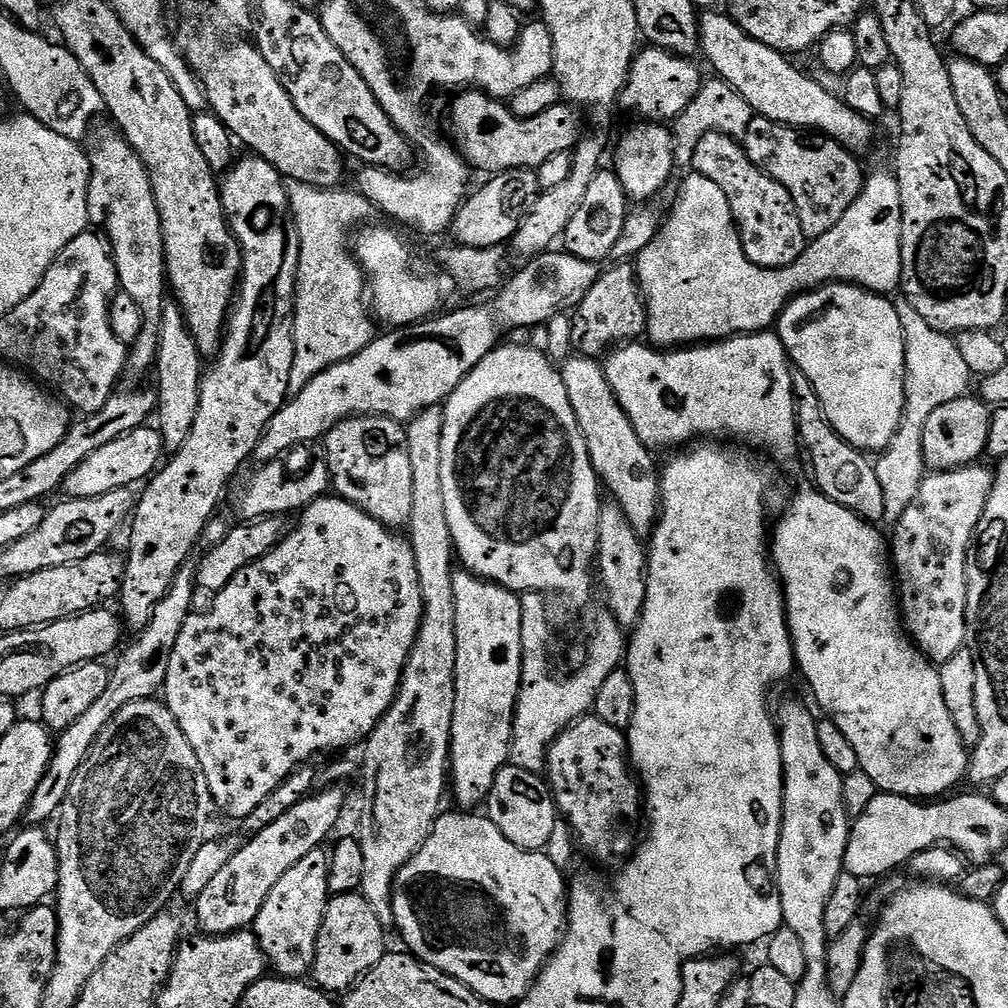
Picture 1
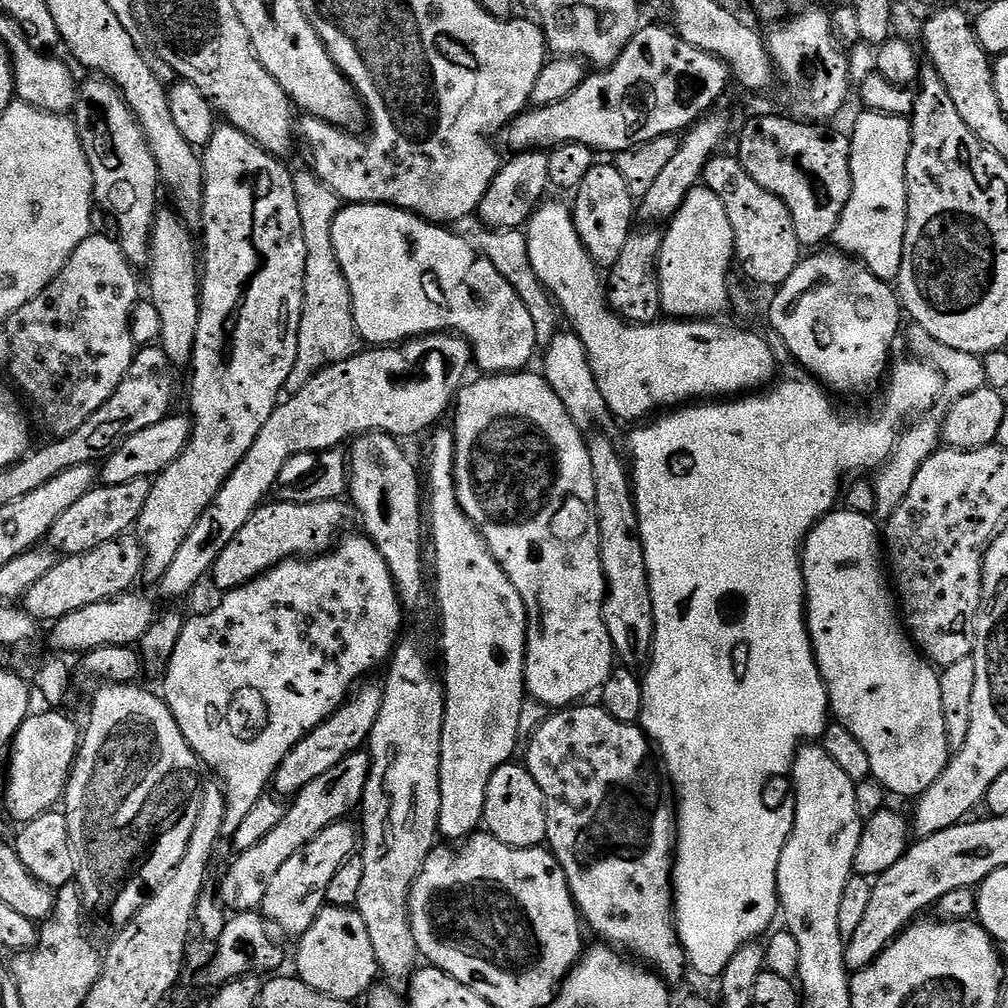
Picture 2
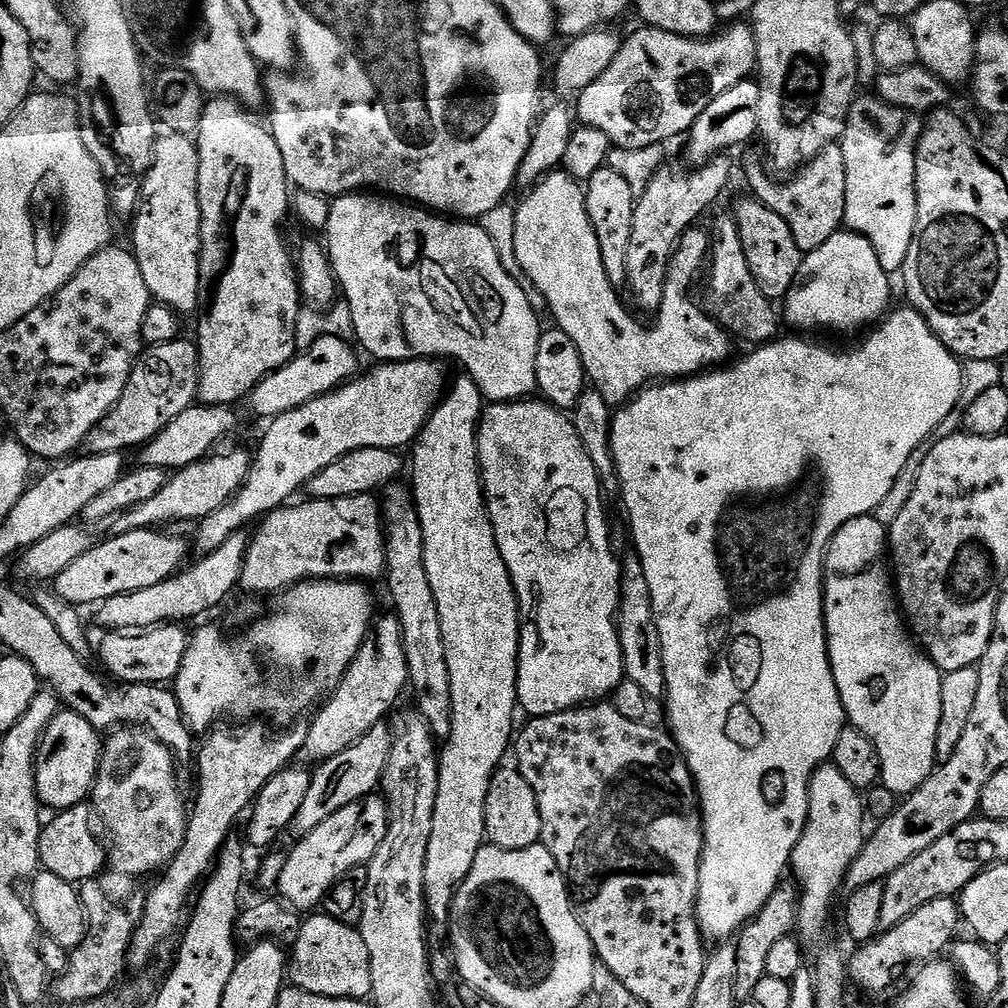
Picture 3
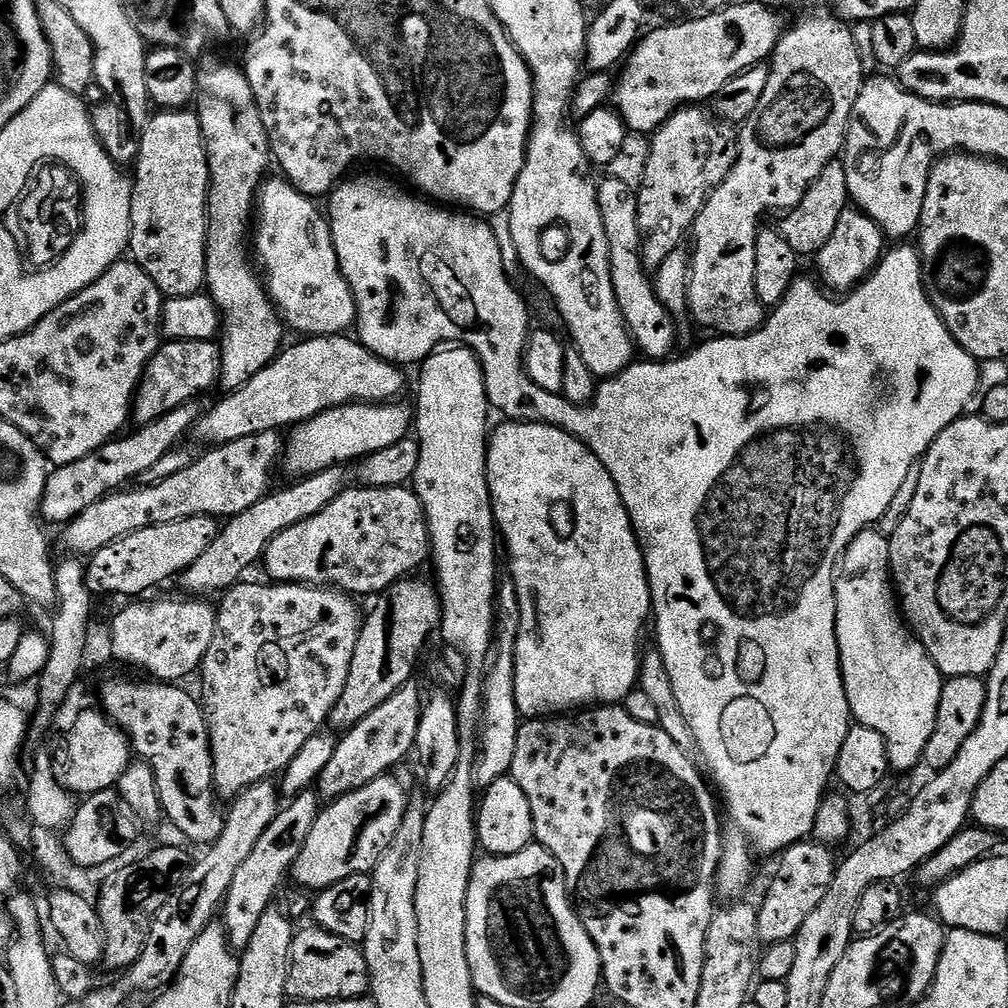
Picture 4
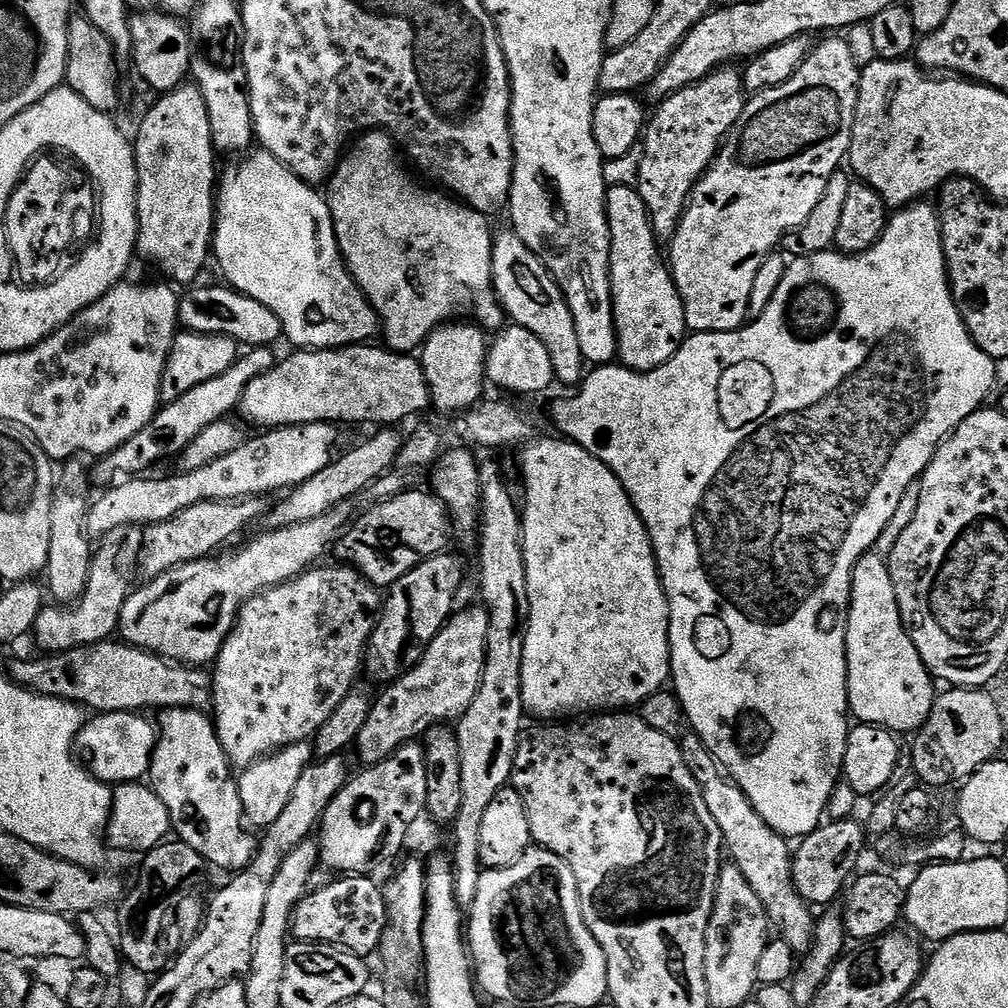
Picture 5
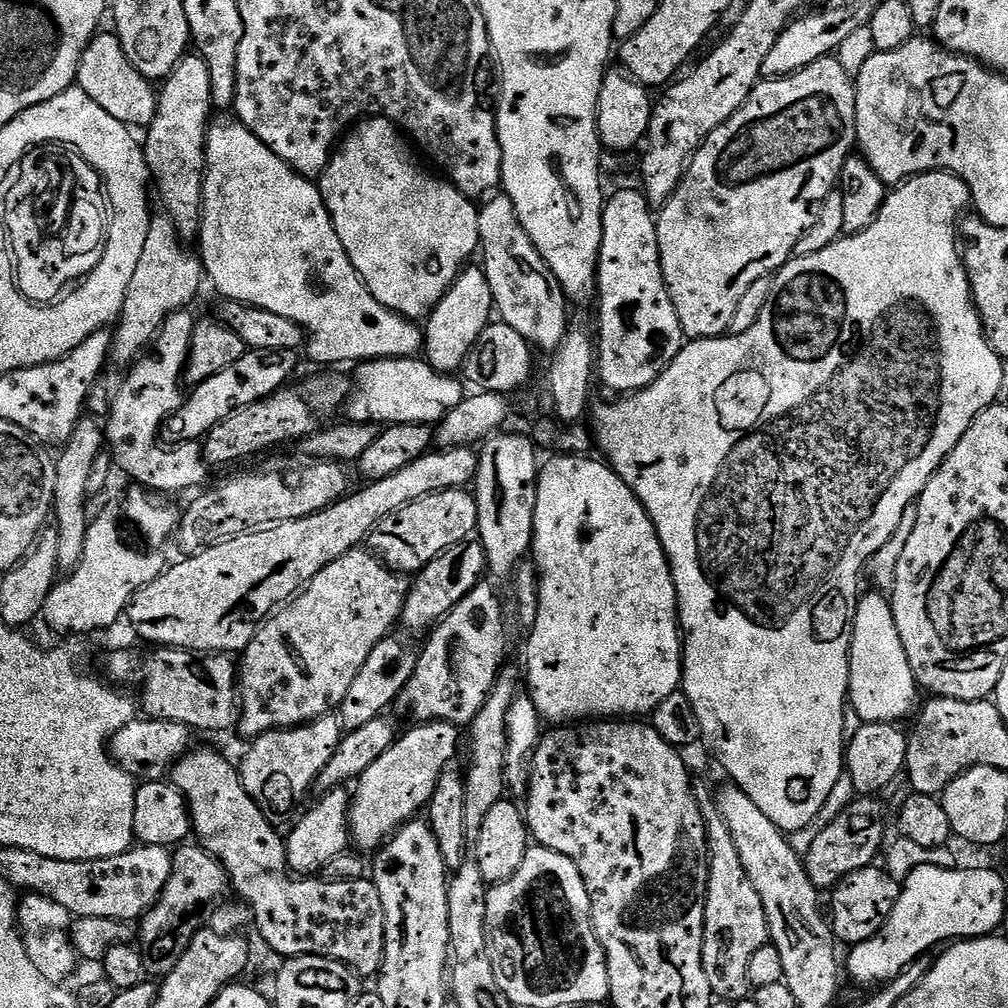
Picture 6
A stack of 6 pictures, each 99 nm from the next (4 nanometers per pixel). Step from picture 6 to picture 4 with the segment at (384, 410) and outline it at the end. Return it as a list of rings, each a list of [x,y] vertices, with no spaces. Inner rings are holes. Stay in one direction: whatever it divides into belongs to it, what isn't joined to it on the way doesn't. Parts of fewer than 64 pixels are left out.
[[[351,335],[313,336],[301,339],[301,344],[289,343],[276,359],[272,360],[246,386],[229,391],[225,400],[220,400],[212,409],[205,411],[196,421],[194,436],[204,446],[229,444],[238,438],[250,438],[250,434],[262,434],[266,430],[288,430],[303,420],[314,418],[331,408],[343,404],[382,404],[392,402],[404,388],[404,376],[399,367],[375,356],[359,339]]]

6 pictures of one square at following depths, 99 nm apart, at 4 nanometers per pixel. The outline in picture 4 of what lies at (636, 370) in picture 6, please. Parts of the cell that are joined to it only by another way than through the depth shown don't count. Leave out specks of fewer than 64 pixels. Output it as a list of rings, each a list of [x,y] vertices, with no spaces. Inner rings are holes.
[[[613,179],[602,180],[599,181],[596,197],[598,210],[602,214],[602,226],[606,230],[610,278],[620,313],[624,316],[624,325],[632,335],[633,345],[638,349],[639,355],[640,352],[644,355],[641,357],[652,362],[663,362],[673,355],[672,347],[676,344],[677,321],[660,301],[657,285],[642,262],[637,189]]]

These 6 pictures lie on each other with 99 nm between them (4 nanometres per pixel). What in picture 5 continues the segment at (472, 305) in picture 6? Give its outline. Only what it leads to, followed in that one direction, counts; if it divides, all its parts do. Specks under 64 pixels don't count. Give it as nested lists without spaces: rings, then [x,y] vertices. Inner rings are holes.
[[[449,322],[436,329],[422,345],[422,351],[418,359],[420,365],[424,368],[426,382],[428,383],[428,395],[430,397],[431,407],[437,408],[440,412],[447,414],[459,414],[468,411],[469,408],[475,408],[481,403],[486,389],[486,358],[488,357],[489,341],[484,340],[486,336],[485,329],[477,326],[475,323],[460,324],[461,322]]]

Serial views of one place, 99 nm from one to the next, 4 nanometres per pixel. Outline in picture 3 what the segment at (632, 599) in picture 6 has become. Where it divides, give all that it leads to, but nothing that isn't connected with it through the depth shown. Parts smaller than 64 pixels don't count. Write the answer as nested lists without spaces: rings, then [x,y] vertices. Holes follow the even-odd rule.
[[[525,398],[522,400],[514,400],[507,404],[489,403],[481,415],[480,433],[478,434],[476,441],[478,442],[478,454],[480,455],[480,483],[484,488],[484,505],[488,508],[488,517],[492,519],[494,534],[496,535],[496,541],[498,542],[498,550],[502,554],[502,558],[508,567],[508,573],[510,574],[512,585],[516,591],[516,599],[520,601],[520,661],[518,661],[518,678],[516,679],[516,698],[519,707],[523,709],[523,711],[525,708],[525,710],[529,712],[527,715],[535,718],[537,716],[558,714],[559,712],[570,710],[571,708],[587,706],[593,702],[600,702],[605,698],[611,697],[612,691],[614,691],[626,678],[624,674],[624,663],[622,662],[622,642],[618,638],[618,630],[616,629],[616,614],[620,611],[620,566],[622,562],[618,556],[616,558],[616,552],[612,549],[612,532],[608,529],[608,512],[604,509],[603,498],[605,499],[605,497],[602,495],[598,474],[594,470],[594,462],[590,462],[590,454],[586,454],[586,450],[582,446],[582,438],[578,438],[578,434],[574,430],[571,419],[569,419],[561,409],[552,407],[551,404],[540,398]]]

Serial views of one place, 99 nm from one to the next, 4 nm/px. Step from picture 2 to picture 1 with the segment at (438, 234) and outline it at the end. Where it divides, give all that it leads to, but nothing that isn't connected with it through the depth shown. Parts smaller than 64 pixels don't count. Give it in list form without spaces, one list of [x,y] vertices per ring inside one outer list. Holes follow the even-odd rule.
[[[364,226],[355,233],[354,255],[357,264],[364,271],[367,287],[370,289],[370,308],[375,319],[381,325],[392,330],[409,327],[417,322],[423,322],[435,317],[441,311],[440,303],[450,288],[450,280],[447,275],[431,276],[428,268],[420,260],[412,260],[412,248],[392,228],[372,228],[376,226]]]

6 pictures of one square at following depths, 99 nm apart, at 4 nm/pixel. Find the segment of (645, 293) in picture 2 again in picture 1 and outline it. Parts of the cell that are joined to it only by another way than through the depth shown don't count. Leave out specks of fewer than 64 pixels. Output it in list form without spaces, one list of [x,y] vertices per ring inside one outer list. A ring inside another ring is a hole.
[[[616,262],[611,266],[613,268],[605,267],[601,271],[594,286],[590,286],[590,290],[582,298],[582,302],[576,305],[571,313],[571,316],[573,315],[572,340],[576,343],[575,351],[593,358],[603,357],[609,350],[615,349],[625,342],[639,341],[648,330],[648,305],[644,303],[644,294],[640,290],[640,280],[636,276],[635,267],[628,262]]]

